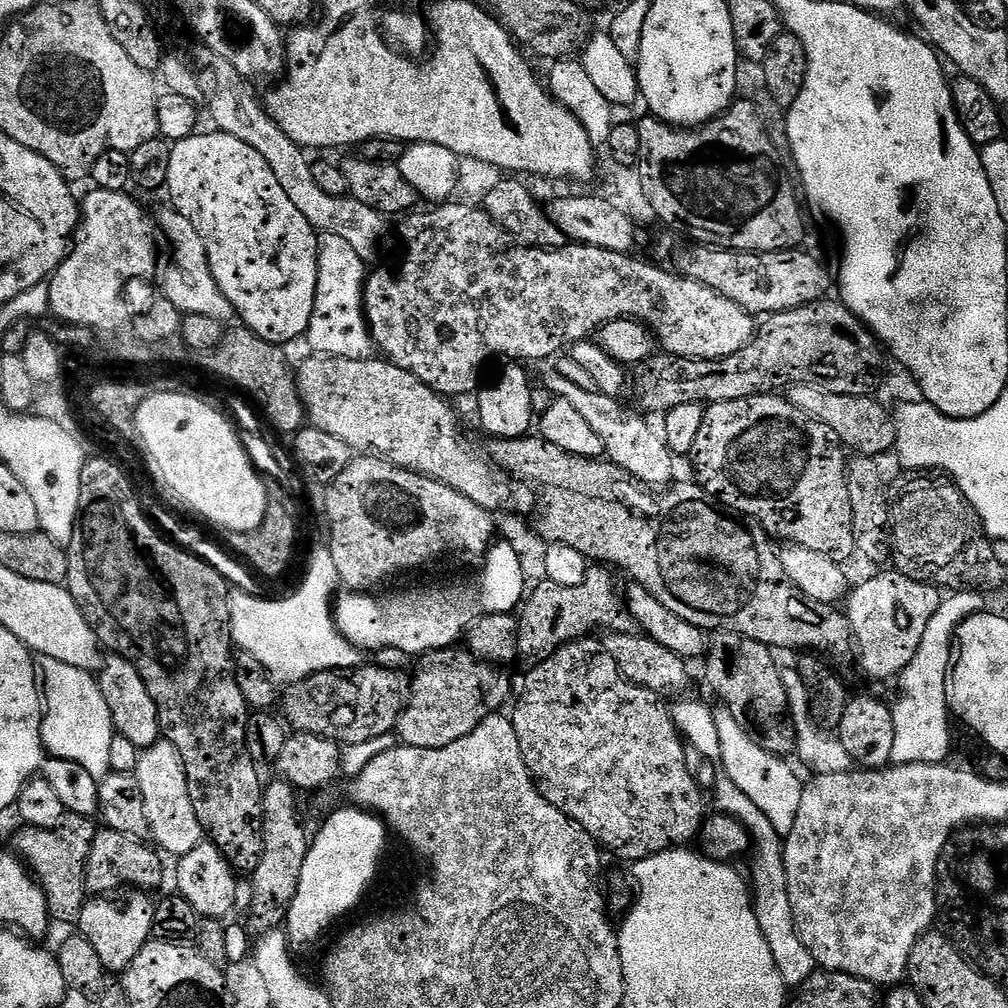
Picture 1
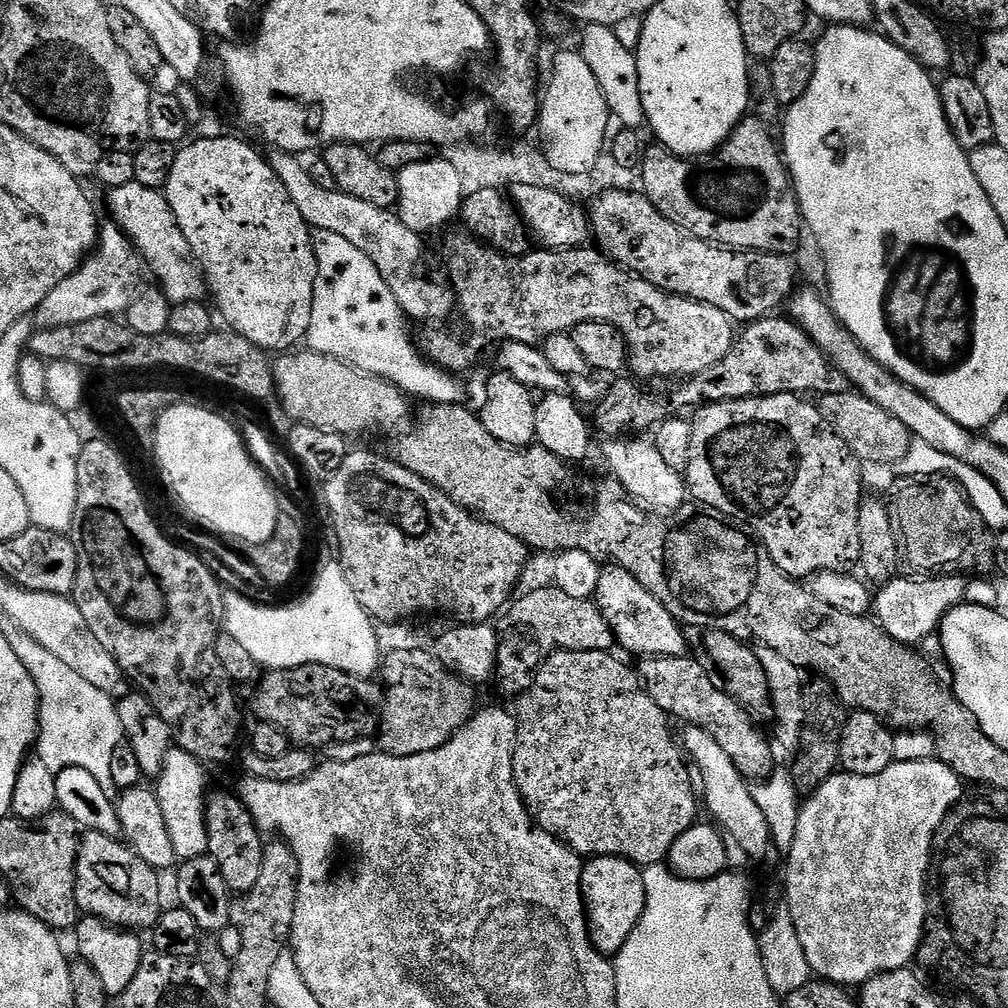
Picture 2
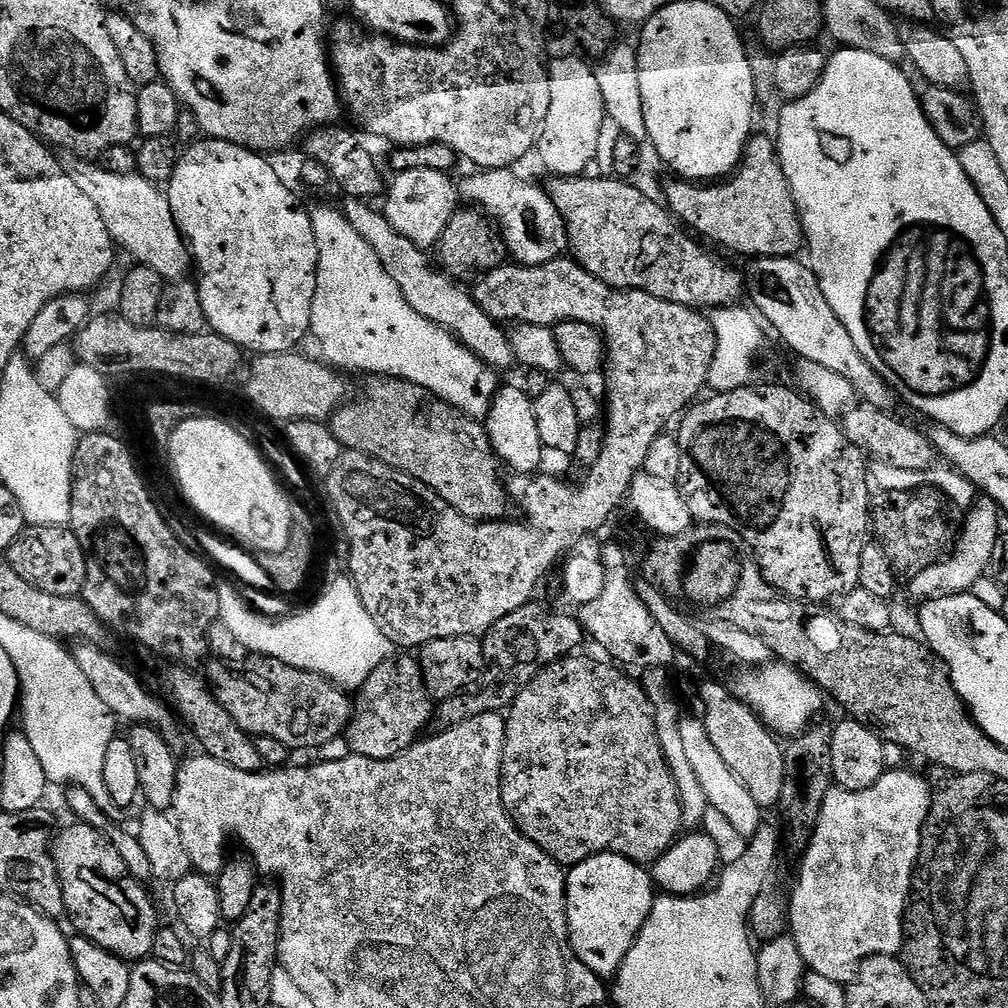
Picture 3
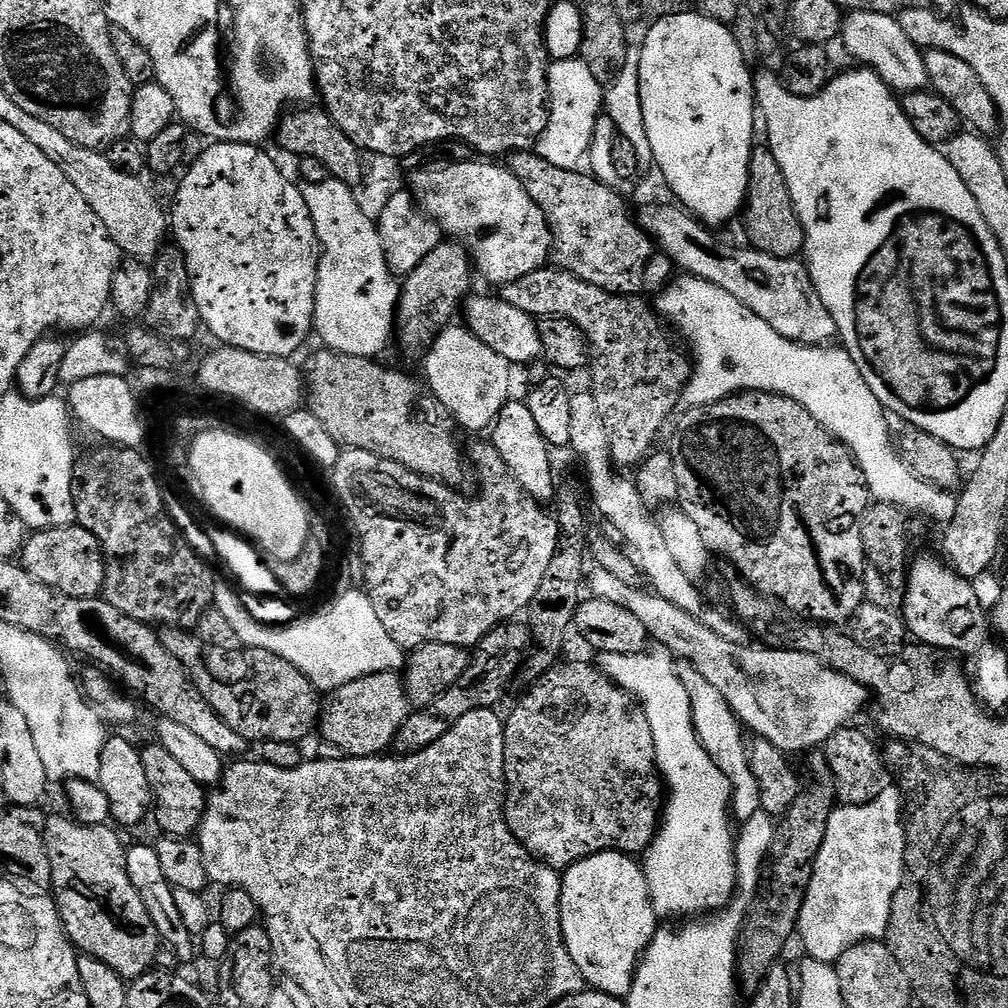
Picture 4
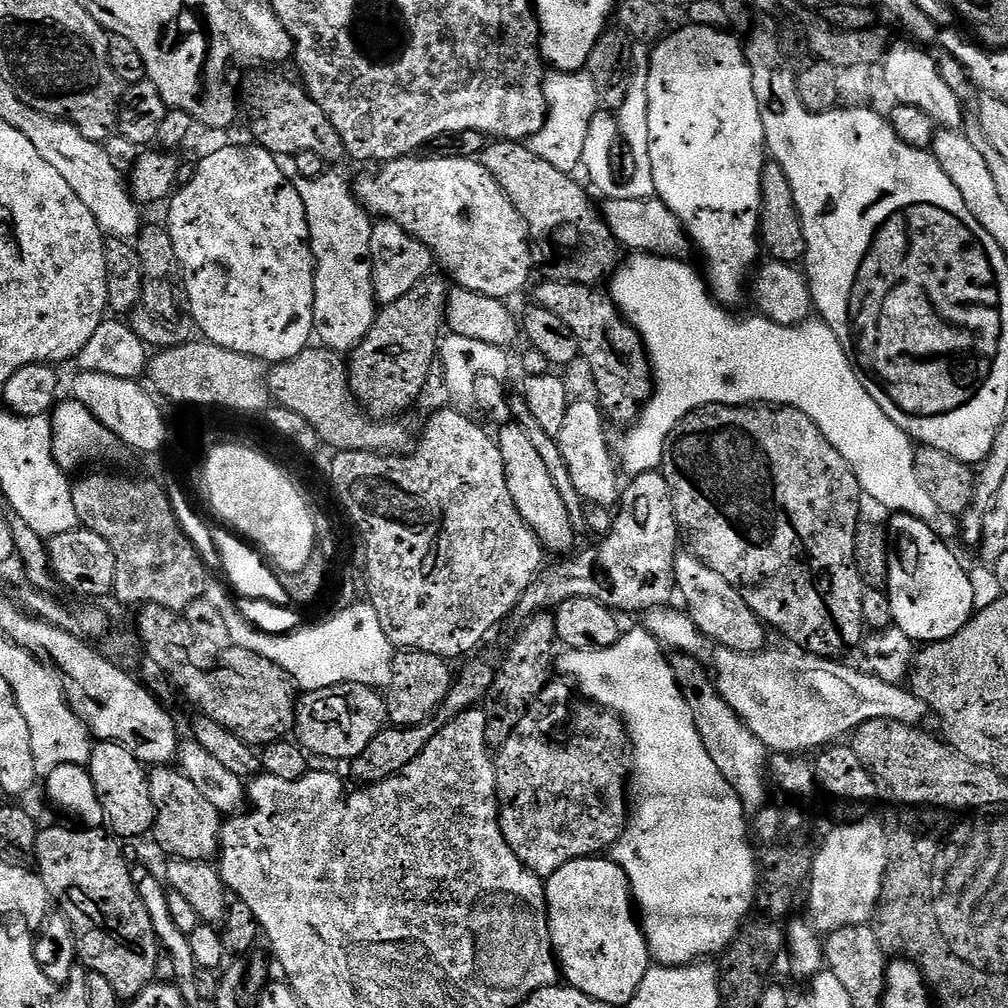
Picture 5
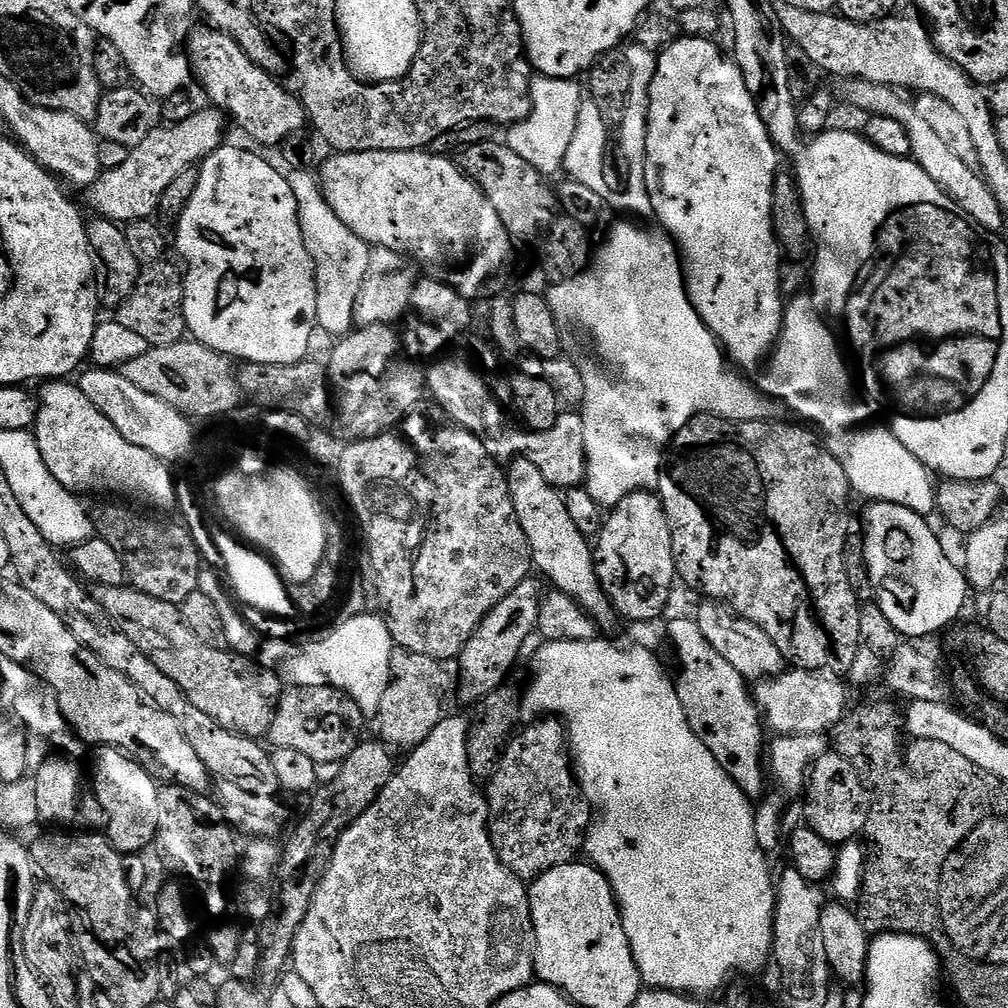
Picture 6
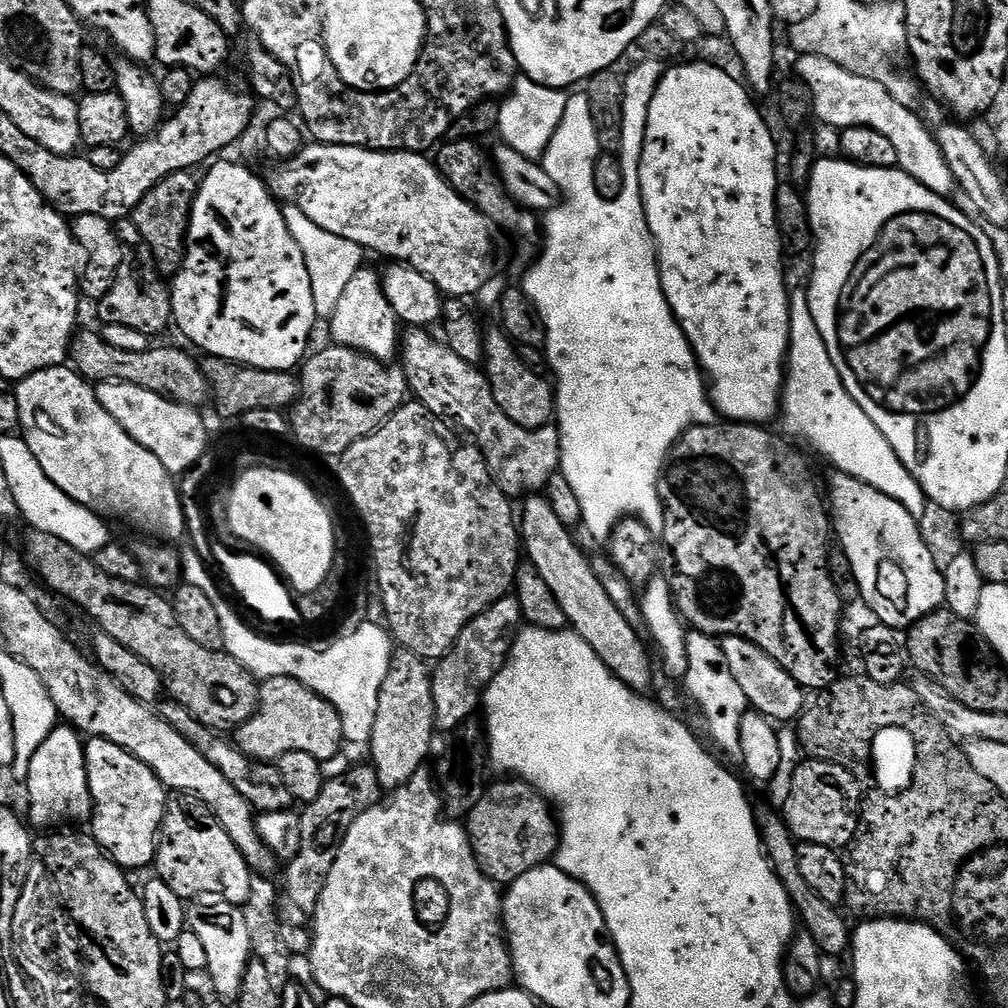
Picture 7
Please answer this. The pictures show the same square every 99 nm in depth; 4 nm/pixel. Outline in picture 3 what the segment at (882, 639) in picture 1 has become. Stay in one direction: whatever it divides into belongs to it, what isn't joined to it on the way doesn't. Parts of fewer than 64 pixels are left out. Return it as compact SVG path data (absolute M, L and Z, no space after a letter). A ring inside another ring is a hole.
M989 498L977 499L971 508L967 509L964 520L964 529L959 529L954 540L954 547L945 555L939 564L933 564L931 568L922 570L910 581L910 588L920 602L933 600L935 596L953 596L963 592L971 592L974 582L982 578L989 571L988 567L998 556L1001 547L1002 530L1000 519L1002 513L995 501Z

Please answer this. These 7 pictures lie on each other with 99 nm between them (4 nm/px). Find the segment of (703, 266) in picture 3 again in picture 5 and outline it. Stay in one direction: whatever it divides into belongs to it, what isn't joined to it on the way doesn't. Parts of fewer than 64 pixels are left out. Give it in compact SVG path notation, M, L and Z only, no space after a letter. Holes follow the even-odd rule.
M492 140L480 153L479 162L488 173L498 182L498 186L510 198L514 210L526 222L528 235L535 251L540 252L554 263L546 273L549 280L563 280L565 284L599 285L599 280L607 281L621 263L622 246L614 238L610 226L604 220L601 209L592 205L588 192L575 179L575 175L558 170L558 166L550 166L550 162L538 158L527 143L515 140Z

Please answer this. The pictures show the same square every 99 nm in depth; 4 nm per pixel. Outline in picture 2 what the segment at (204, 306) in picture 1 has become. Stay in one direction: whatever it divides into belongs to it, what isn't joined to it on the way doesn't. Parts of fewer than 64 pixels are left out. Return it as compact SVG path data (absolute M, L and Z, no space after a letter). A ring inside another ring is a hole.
M127 184L111 189L107 193L111 219L124 229L132 239L143 263L152 267L156 275L155 283L172 306L177 304L199 304L208 292L208 282L204 278L204 269L200 267L186 234L178 226L174 214L168 205L167 195L163 191L147 189L141 184Z

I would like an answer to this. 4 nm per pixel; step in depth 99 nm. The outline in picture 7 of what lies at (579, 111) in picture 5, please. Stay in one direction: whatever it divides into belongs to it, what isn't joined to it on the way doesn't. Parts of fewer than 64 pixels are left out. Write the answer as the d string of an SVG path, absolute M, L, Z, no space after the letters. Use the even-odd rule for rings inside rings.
M517 75L511 92L503 97L500 104L498 136L504 139L501 141L518 154L539 161L558 130L558 122L562 122L562 114L566 114L568 97L567 91L542 86L526 75Z

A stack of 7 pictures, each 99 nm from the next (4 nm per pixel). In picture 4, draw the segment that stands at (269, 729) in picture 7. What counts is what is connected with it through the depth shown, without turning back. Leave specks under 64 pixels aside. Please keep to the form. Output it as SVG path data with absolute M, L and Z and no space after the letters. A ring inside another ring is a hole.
M375 672L327 693L320 710L318 732L324 735L323 743L340 747L345 757L378 756L395 745L398 730L402 730L409 711L401 673Z

